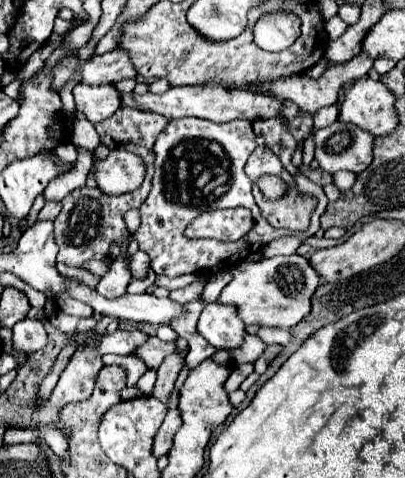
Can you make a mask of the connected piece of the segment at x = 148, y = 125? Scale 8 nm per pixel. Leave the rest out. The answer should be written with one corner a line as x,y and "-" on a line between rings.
120,107
112,117
96,123
94,127
100,135
100,143
108,149
126,149
142,157
144,165
152,165
152,145
166,125
168,119
164,119
164,115

